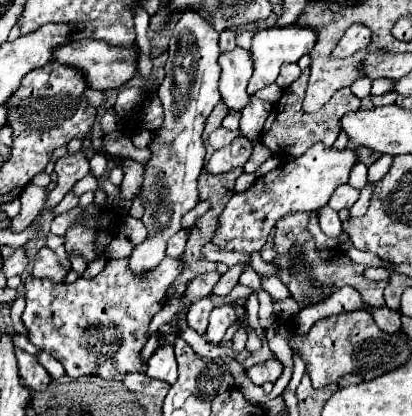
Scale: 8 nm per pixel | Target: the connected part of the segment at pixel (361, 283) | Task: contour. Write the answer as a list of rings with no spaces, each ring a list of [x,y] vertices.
[[[291,213],[279,219],[279,223],[275,225],[277,257],[273,259],[273,263],[281,269],[277,277],[287,285],[289,295],[299,303],[299,307],[303,309],[309,305],[309,301],[319,303],[327,299],[331,293],[335,293],[343,285],[351,285],[353,289],[357,289],[365,311],[371,311],[373,307],[383,307],[385,305],[383,289],[387,287],[387,279],[385,281],[365,279],[365,269],[360,264],[353,263],[348,256],[342,255],[343,252],[340,249],[338,249],[338,255],[341,256],[338,258],[334,258],[335,253],[332,250],[317,249],[313,237],[307,233],[307,219],[309,219],[307,213]]]

